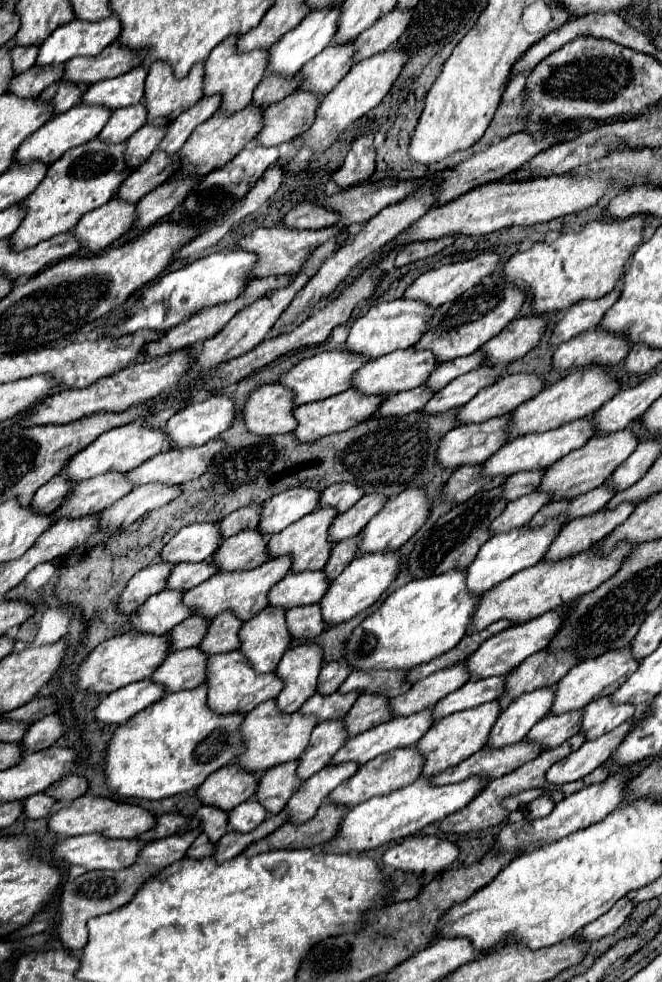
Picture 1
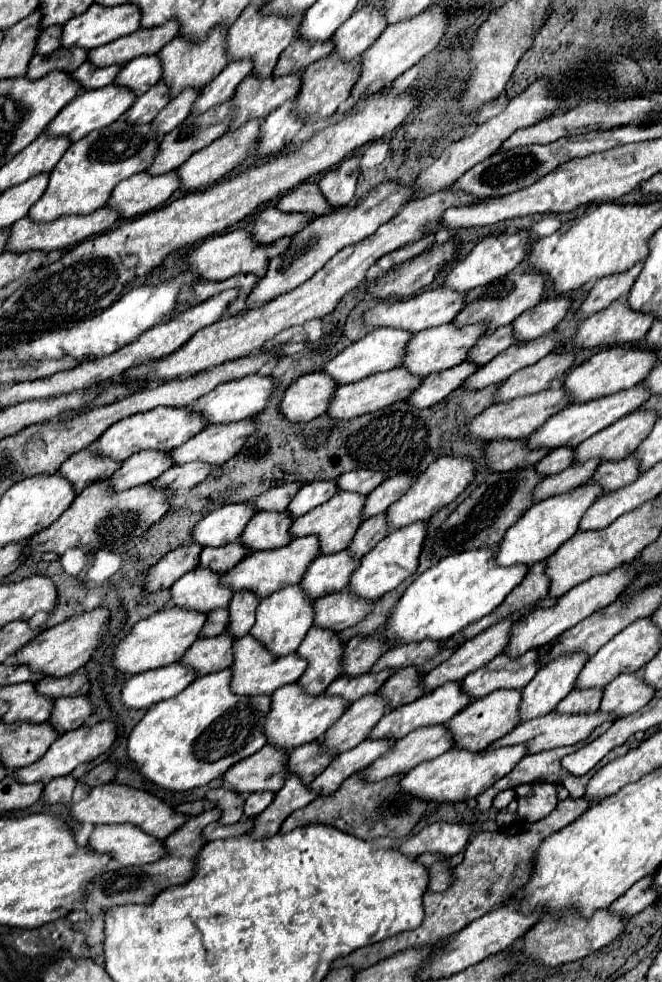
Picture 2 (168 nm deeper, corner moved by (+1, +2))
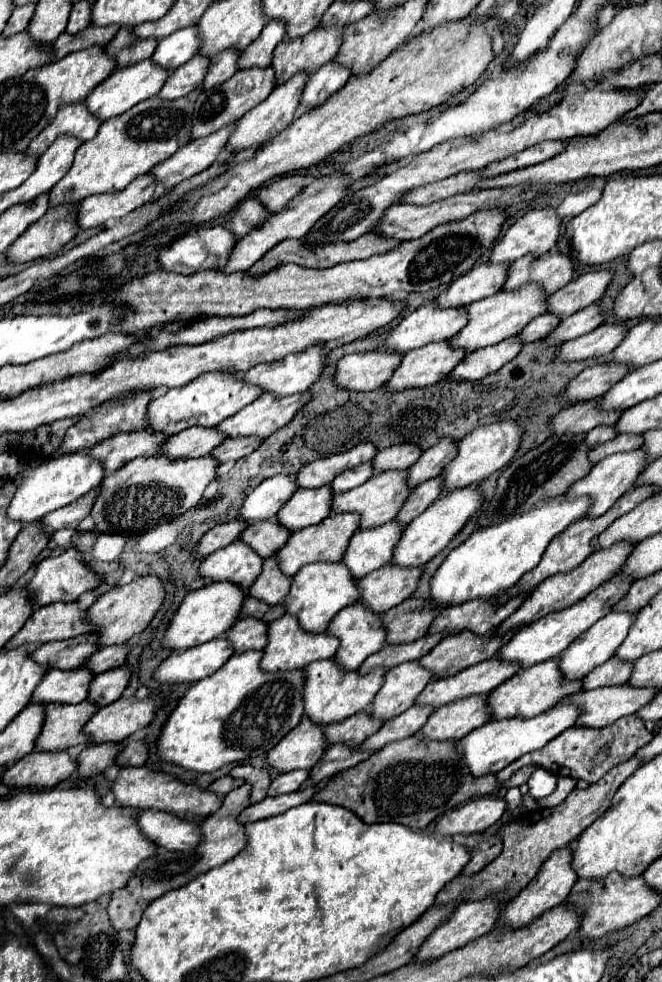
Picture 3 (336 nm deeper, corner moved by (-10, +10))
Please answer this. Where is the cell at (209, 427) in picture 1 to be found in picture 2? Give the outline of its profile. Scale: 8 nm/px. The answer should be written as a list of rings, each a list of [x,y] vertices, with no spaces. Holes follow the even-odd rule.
[[[250,374],[240,380],[230,380],[228,384],[216,386],[210,394],[202,396],[194,402],[194,410],[202,412],[210,424],[228,424],[232,420],[244,420],[248,416],[256,416],[260,408],[264,408],[270,400],[270,394],[276,390],[276,380],[272,376],[262,374]]]

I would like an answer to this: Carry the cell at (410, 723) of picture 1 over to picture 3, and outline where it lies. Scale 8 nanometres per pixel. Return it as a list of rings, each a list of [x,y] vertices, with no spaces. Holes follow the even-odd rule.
[[[491,658],[477,666],[461,670],[455,676],[429,682],[425,690],[417,696],[415,704],[439,708],[439,706],[445,706],[445,704],[451,704],[469,696],[487,696],[493,688],[497,688],[517,670],[519,670],[517,666]]]

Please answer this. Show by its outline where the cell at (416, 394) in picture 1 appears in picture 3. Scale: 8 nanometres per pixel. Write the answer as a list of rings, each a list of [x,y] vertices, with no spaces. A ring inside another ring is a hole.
[[[517,336],[507,338],[495,346],[487,346],[475,352],[469,352],[455,368],[453,372],[447,376],[447,380],[453,382],[465,382],[465,380],[479,380],[495,370],[499,370],[501,366],[505,366],[507,362],[511,362],[521,350],[521,344],[517,340]]]

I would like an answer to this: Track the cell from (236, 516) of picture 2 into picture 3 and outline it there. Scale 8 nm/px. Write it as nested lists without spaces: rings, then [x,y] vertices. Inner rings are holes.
[[[277,474],[275,478],[267,478],[251,494],[247,494],[243,506],[239,508],[237,520],[243,520],[245,524],[269,520],[295,492],[297,488],[293,476]]]

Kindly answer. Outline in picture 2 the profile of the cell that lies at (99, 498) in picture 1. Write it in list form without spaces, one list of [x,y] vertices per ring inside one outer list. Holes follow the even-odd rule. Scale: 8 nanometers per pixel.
[[[142,450],[142,452],[136,452],[136,456],[130,456],[128,460],[124,460],[122,468],[114,472],[110,482],[112,482],[112,488],[116,488],[116,492],[122,492],[126,488],[152,482],[170,466],[172,466],[172,460],[168,460],[168,452]]]

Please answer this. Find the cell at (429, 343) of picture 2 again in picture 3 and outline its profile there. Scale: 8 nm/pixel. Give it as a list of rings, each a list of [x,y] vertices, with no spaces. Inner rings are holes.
[[[527,284],[527,288],[521,288],[519,292],[497,292],[491,298],[483,298],[475,304],[465,306],[467,312],[467,324],[465,328],[461,328],[451,340],[449,346],[453,350],[465,350],[465,352],[475,352],[479,348],[485,346],[493,346],[505,338],[517,336],[531,318],[545,314],[547,312],[547,296],[543,296],[539,292],[539,288],[535,288],[535,284]]]

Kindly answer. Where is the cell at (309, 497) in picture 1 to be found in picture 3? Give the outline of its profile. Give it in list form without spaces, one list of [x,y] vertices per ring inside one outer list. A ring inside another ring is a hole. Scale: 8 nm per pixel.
[[[369,462],[359,464],[355,468],[349,468],[349,470],[341,472],[341,474],[337,474],[335,480],[331,482],[331,490],[333,490],[333,494],[347,492],[347,490],[351,490],[351,488],[361,486],[363,482],[367,482],[371,478],[371,474],[373,474],[373,470],[371,470]]]

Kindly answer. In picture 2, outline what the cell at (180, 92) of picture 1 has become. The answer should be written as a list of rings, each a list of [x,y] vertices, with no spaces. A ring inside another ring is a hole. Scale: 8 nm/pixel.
[[[216,28],[216,32],[212,32],[212,36],[204,40],[204,44],[184,44],[184,40],[176,36],[168,46],[160,50],[160,58],[164,66],[162,80],[170,86],[172,98],[176,98],[188,86],[192,88],[206,86],[212,80],[212,76],[218,76],[220,70],[226,68],[228,62],[224,60],[224,32],[228,32],[228,28]]]

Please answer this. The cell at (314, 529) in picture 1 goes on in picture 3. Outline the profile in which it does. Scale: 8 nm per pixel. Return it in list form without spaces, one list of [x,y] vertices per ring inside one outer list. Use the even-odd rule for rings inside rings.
[[[381,472],[381,474],[373,474],[365,484],[347,490],[343,494],[335,494],[333,496],[333,504],[331,504],[331,512],[353,512],[359,514],[359,530],[367,530],[367,528],[377,528],[387,524],[389,520],[395,518],[395,512],[399,512],[399,504],[403,504],[407,492],[411,492],[405,486],[405,472]]]

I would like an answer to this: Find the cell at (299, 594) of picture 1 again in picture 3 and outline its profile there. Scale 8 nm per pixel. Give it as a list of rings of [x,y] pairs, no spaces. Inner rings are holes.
[[[391,520],[379,528],[355,532],[341,562],[357,580],[367,576],[369,572],[385,566],[391,560],[391,552],[399,542],[401,530],[403,528],[399,528],[399,524]]]

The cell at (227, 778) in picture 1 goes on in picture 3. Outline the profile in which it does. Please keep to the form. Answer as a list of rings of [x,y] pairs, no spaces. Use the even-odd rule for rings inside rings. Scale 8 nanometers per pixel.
[[[301,720],[297,728],[291,730],[283,738],[283,742],[279,742],[267,754],[267,764],[279,774],[291,770],[311,770],[325,752],[325,748],[327,744],[321,726],[311,724],[311,720]]]

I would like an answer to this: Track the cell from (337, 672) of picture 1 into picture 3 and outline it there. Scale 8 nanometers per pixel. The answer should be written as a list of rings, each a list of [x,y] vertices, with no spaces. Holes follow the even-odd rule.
[[[405,600],[387,610],[381,620],[387,632],[387,644],[409,644],[427,634],[433,620],[433,606],[421,600]]]

